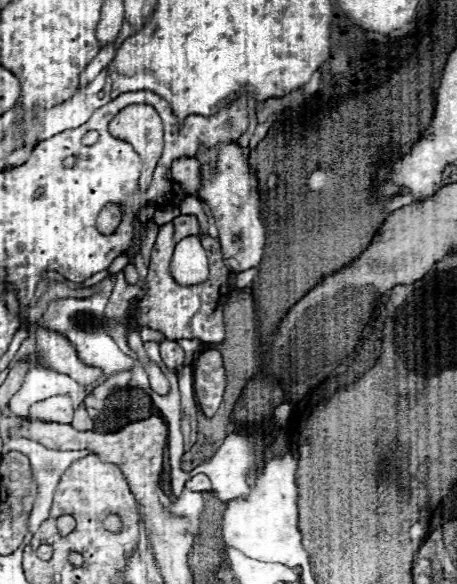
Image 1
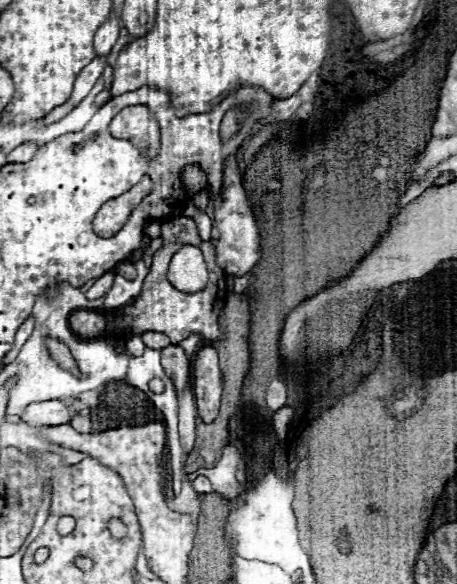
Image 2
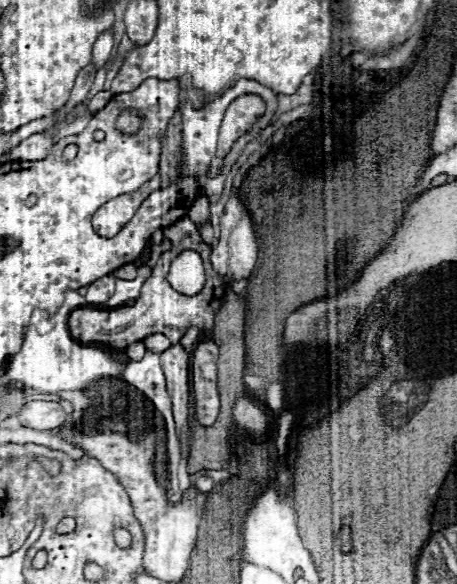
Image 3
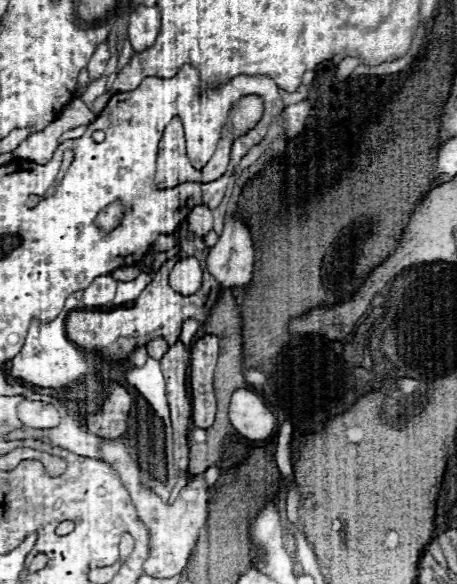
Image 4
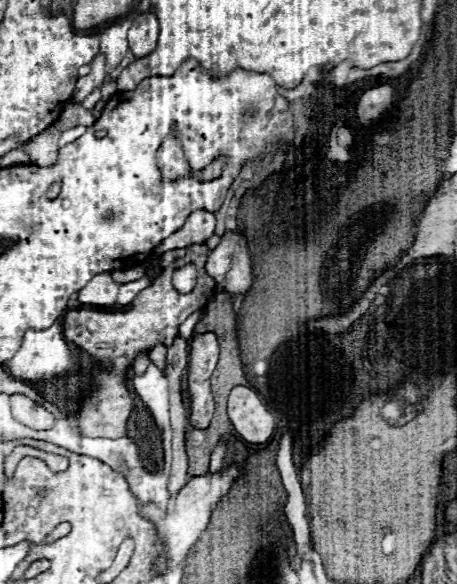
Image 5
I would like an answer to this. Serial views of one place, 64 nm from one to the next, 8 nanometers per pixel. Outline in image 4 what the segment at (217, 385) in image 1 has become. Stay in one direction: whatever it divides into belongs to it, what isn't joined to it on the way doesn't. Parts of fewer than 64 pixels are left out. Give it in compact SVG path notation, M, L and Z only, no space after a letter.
M204 336L190 348L190 387L192 422L208 428L215 421L217 399L213 381L218 360L218 338Z

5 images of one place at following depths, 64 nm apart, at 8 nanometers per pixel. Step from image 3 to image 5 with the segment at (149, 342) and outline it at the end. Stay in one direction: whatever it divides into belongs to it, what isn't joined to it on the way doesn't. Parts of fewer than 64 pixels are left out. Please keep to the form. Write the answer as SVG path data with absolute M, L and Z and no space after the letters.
M156 344L154 348L150 348L148 356L160 370L164 370L164 366L166 366L166 346L164 344Z

